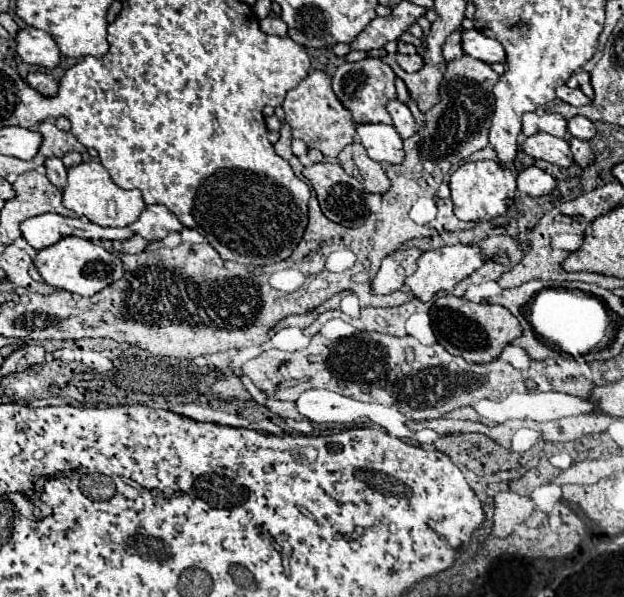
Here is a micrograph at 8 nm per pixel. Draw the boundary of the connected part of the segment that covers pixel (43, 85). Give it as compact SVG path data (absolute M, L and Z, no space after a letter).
M41 71L29 73L25 81L29 83L29 87L33 87L43 97L53 97L57 93L57 87L59 87L59 83L49 73L41 73Z

